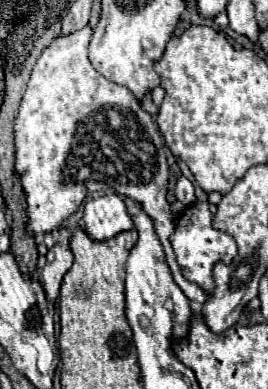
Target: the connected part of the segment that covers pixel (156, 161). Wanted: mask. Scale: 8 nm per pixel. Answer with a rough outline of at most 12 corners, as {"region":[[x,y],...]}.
{"region":[[92,29],[54,39],[16,117],[28,231],[88,193],[154,221],[196,305],[174,231],[164,139],[136,95],[88,59]]}

